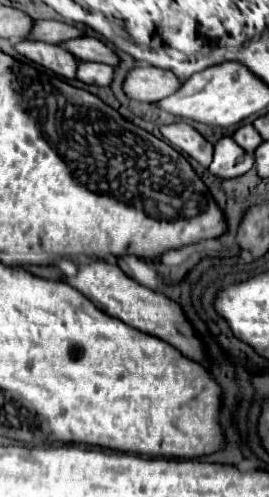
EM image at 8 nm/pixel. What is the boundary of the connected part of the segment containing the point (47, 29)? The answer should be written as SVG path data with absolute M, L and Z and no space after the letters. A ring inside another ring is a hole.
M33 21L33 27L29 31L29 35L25 39L31 41L43 41L43 43L63 43L67 39L79 37L83 35L79 29L75 29L73 25L61 23L61 21Z

